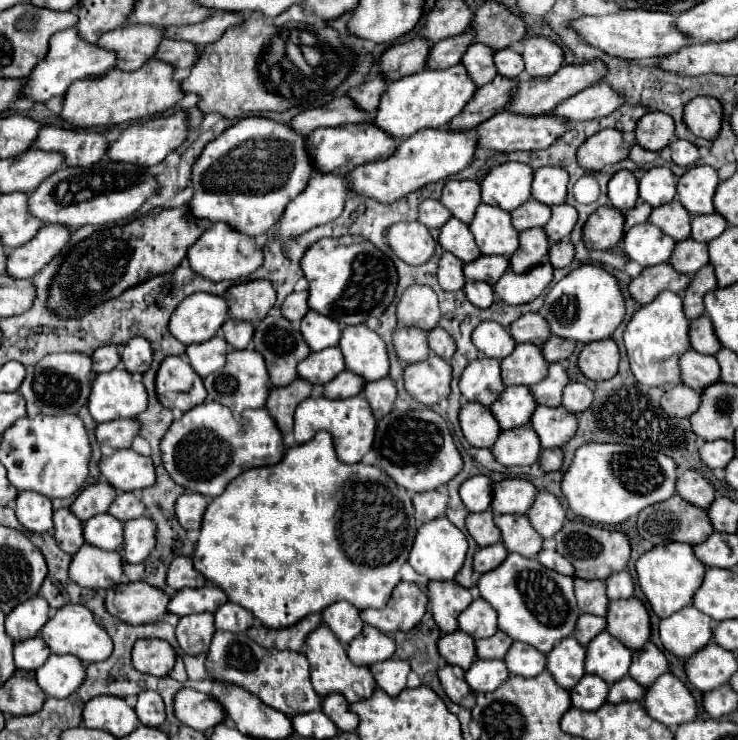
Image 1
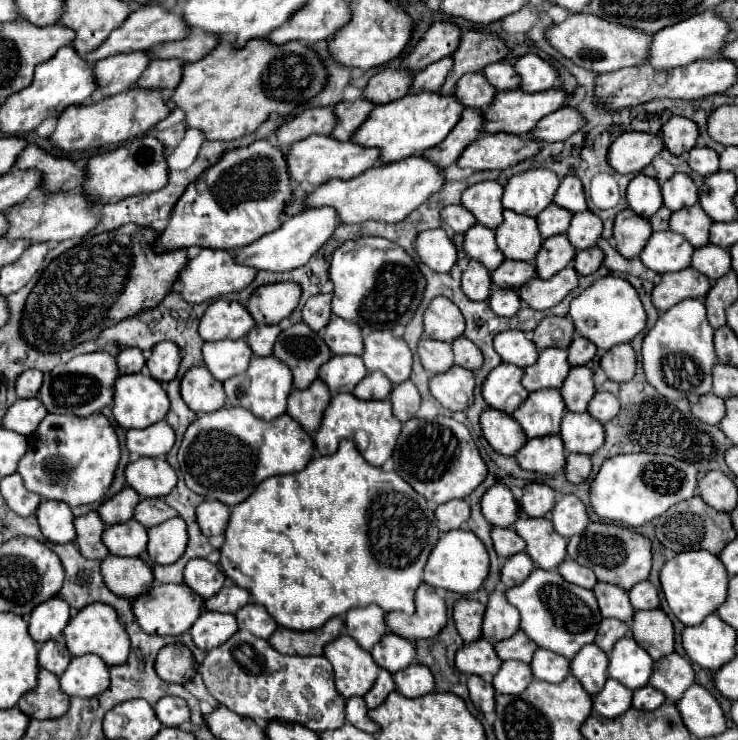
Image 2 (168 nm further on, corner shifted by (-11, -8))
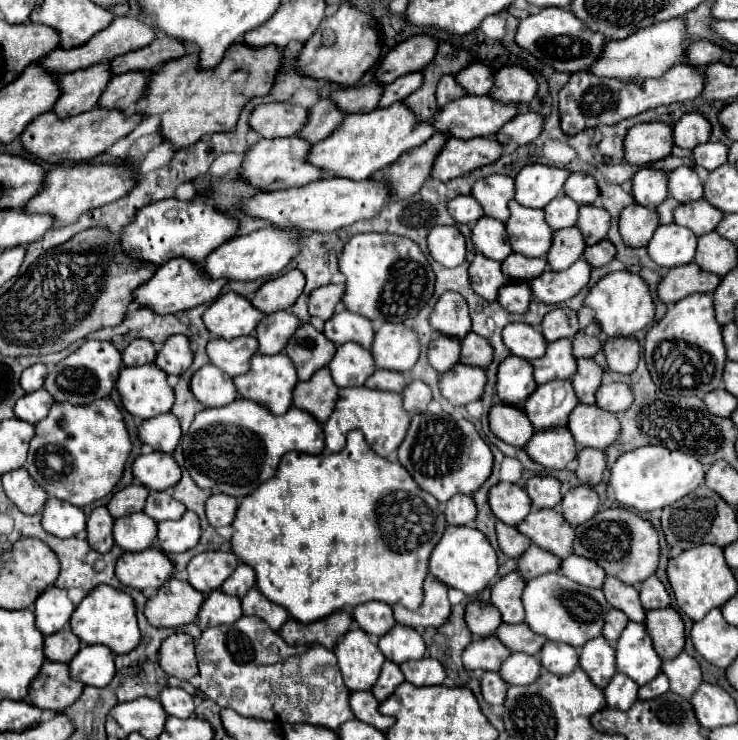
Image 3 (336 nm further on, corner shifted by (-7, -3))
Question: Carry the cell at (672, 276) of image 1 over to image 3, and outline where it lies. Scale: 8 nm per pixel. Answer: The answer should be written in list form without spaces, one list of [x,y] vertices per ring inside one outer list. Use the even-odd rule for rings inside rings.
[[[696,263],[672,267],[658,285],[658,297],[662,303],[670,305],[694,293],[712,293],[720,281],[718,275],[700,269]]]

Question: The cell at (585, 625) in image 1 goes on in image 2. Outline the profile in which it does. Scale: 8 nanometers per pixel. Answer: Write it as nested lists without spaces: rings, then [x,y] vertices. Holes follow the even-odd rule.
[[[604,618],[604,620],[600,622],[600,630],[598,630],[598,634],[596,634],[596,642],[594,642],[594,644],[600,646],[600,648],[608,654],[608,652],[612,650],[614,642],[620,640],[622,636],[626,636],[628,630],[630,630],[628,624],[620,622],[620,620],[616,620],[616,618]]]

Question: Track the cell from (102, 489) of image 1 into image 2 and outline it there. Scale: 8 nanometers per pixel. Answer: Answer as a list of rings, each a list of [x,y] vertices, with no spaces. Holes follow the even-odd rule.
[[[124,488],[118,494],[114,494],[112,498],[108,498],[106,502],[102,502],[98,508],[98,514],[100,514],[102,522],[108,526],[126,522],[132,518],[136,504],[138,504],[138,494],[132,488]]]

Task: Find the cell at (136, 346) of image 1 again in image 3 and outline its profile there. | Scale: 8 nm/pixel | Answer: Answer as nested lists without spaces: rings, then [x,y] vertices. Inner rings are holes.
[[[172,335],[158,351],[154,363],[168,375],[182,375],[192,365],[192,361],[194,361],[194,351],[190,349],[188,337]]]

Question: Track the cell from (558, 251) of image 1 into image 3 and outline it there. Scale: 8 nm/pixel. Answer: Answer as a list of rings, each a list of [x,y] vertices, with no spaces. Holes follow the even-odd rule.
[[[604,239],[604,241],[600,241],[600,243],[592,245],[592,247],[586,247],[586,251],[584,251],[584,259],[592,267],[608,265],[614,259],[614,255],[616,255],[616,247],[608,239]]]

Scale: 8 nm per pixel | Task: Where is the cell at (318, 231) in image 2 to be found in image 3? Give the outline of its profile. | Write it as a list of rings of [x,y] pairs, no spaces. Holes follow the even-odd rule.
[[[266,227],[266,229],[256,231],[256,233],[230,239],[224,245],[216,247],[206,257],[206,261],[204,261],[204,277],[208,277],[208,279],[228,279],[228,281],[254,281],[258,277],[274,277],[298,255],[298,241],[300,241],[300,235],[296,231],[288,233],[286,229],[276,229],[276,227]]]

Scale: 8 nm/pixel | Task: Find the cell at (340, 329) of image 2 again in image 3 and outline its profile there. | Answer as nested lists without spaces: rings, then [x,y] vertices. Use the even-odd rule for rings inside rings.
[[[342,307],[340,311],[336,311],[332,315],[332,319],[326,321],[324,335],[336,345],[356,341],[356,343],[364,345],[366,349],[370,349],[372,337],[374,337],[374,327],[366,317],[350,313],[348,309]]]

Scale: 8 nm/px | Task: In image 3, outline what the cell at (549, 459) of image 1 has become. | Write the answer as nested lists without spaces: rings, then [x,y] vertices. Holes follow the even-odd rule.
[[[580,449],[578,451],[578,469],[576,475],[586,485],[598,485],[606,471],[606,453],[598,449]]]

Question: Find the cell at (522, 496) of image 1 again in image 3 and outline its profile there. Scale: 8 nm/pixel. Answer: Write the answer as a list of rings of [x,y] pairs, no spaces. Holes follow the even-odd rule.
[[[532,477],[526,483],[526,491],[532,499],[532,505],[538,509],[554,509],[560,501],[560,481],[556,477]]]

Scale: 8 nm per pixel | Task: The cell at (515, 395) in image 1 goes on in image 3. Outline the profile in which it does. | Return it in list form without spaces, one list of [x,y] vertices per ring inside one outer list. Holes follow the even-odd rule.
[[[548,381],[526,399],[526,415],[536,431],[566,427],[568,415],[578,405],[578,397],[572,389],[572,381]]]

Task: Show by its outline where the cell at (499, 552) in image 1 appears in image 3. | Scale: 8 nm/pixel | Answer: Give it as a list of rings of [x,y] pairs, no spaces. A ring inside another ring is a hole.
[[[530,545],[530,549],[518,559],[518,573],[528,581],[544,573],[560,571],[560,561],[562,559],[558,559],[550,551],[540,549],[538,545]]]

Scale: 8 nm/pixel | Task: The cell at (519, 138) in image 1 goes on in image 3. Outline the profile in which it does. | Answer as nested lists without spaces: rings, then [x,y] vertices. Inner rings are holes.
[[[450,137],[444,143],[444,149],[436,155],[430,175],[446,183],[482,165],[494,163],[500,157],[500,153],[502,153],[502,145],[494,141],[494,137],[476,137],[468,141]]]

